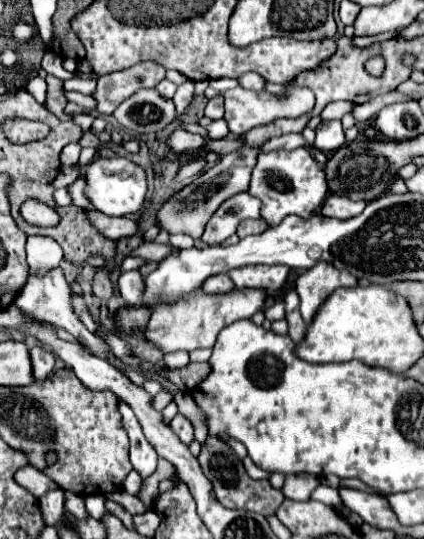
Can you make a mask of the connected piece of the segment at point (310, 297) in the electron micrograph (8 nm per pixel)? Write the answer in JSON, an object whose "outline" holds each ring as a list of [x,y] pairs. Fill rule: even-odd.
{"outline":[[[321,261],[315,267],[307,269],[297,279],[297,293],[301,299],[301,315],[305,323],[311,323],[313,315],[321,307],[321,303],[337,289],[337,287],[355,287],[357,277],[349,273],[341,273],[333,265]]]}

